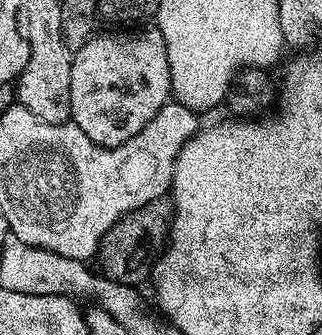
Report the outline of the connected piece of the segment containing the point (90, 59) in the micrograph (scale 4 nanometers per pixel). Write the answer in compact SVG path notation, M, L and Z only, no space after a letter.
M122 28L118 34L95 33L72 54L72 98L70 116L97 146L119 146L136 136L160 112L165 102L171 101L170 69L164 36L157 28Z

